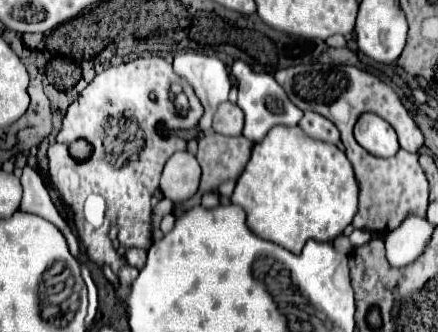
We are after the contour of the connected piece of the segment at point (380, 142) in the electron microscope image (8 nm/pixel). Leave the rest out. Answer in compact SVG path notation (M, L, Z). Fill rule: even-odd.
M363 113L355 123L357 143L375 157L391 157L399 151L393 127L375 113Z

